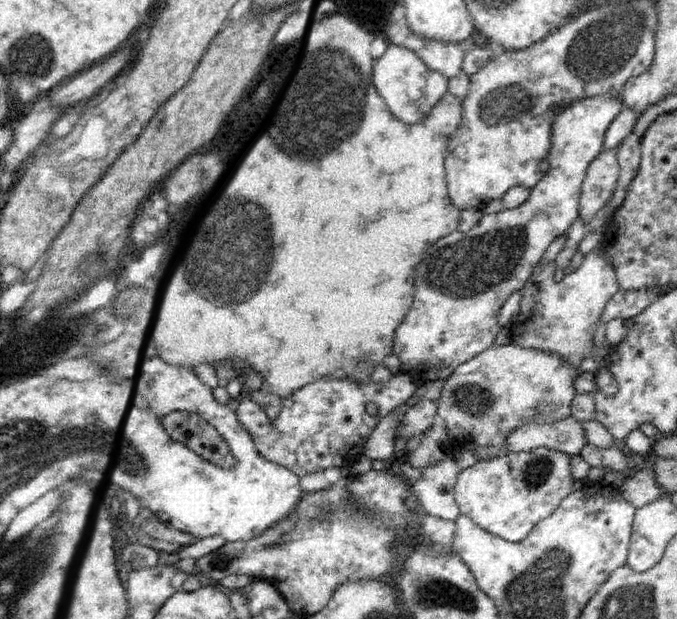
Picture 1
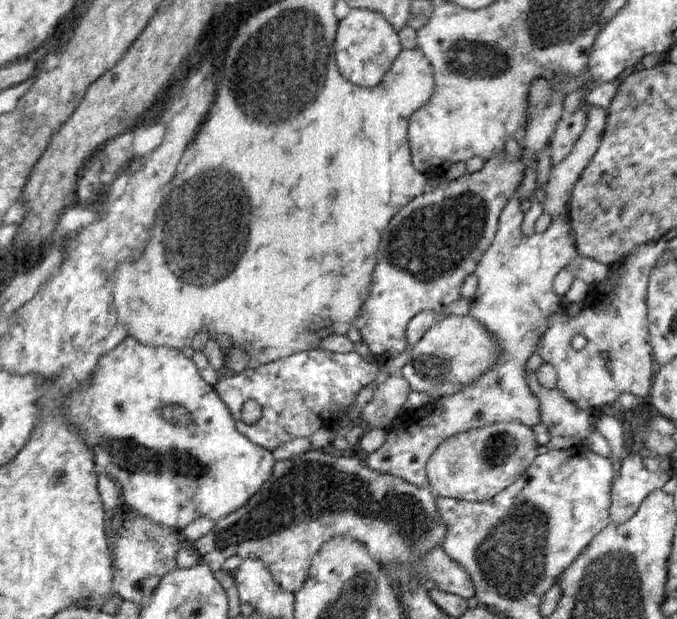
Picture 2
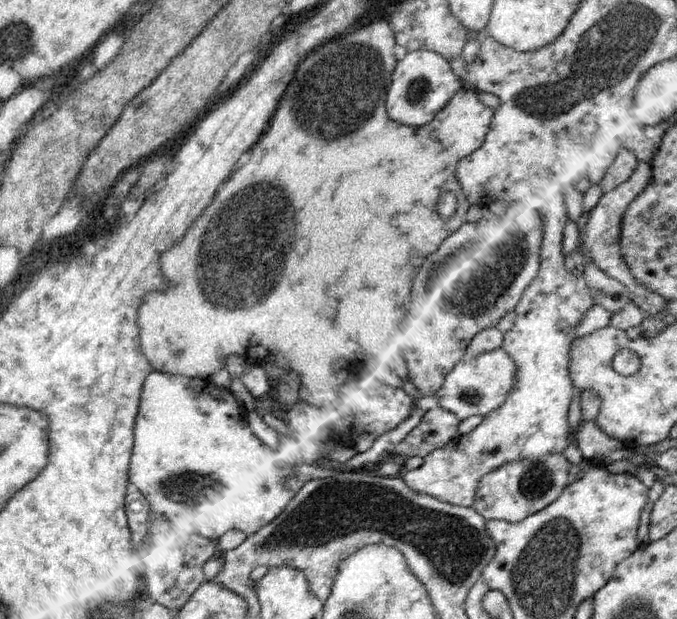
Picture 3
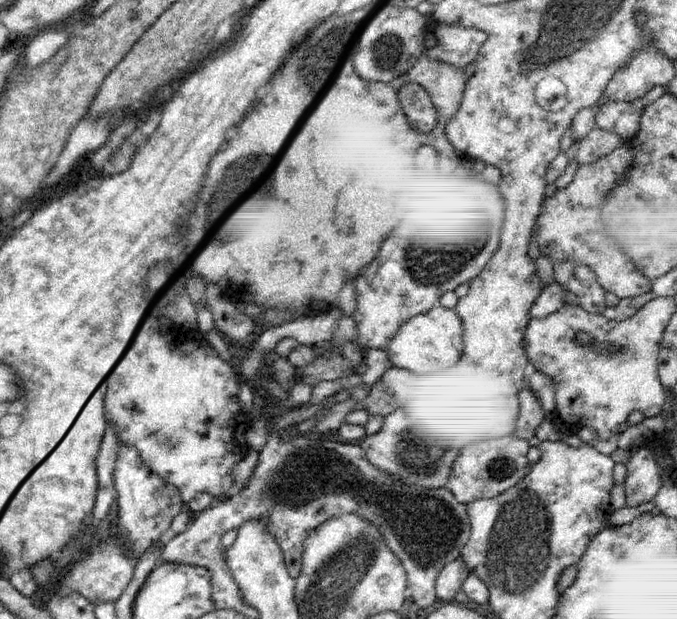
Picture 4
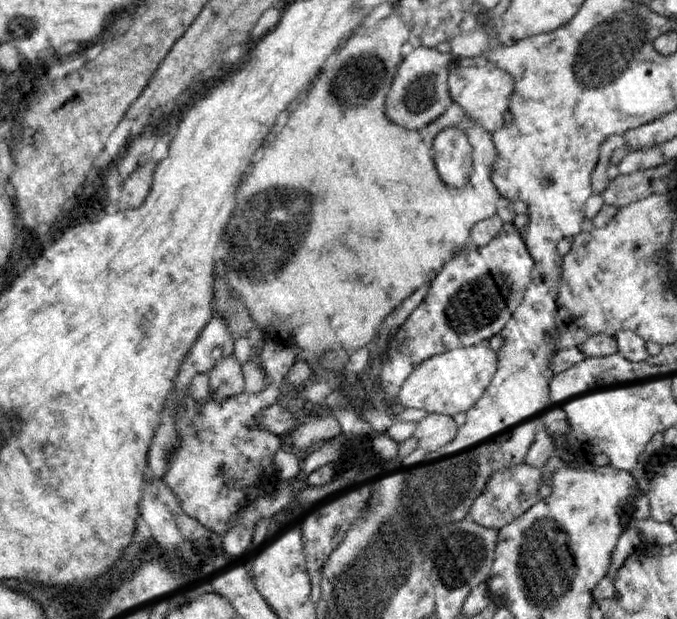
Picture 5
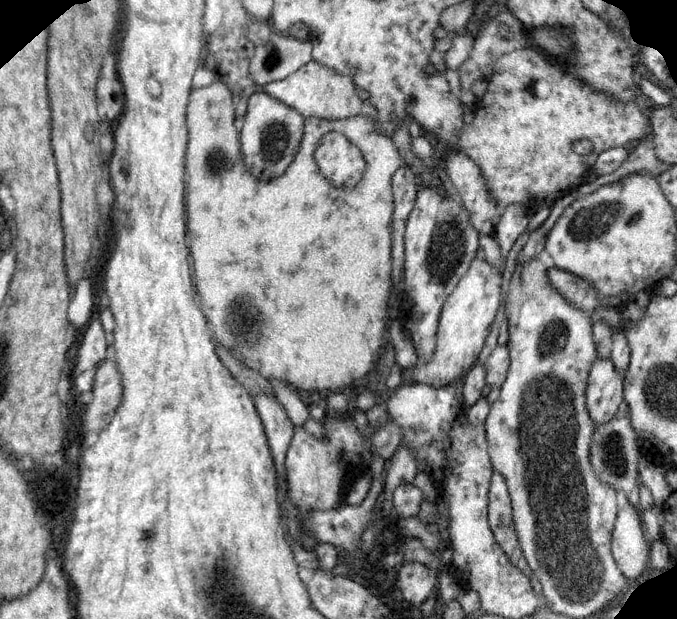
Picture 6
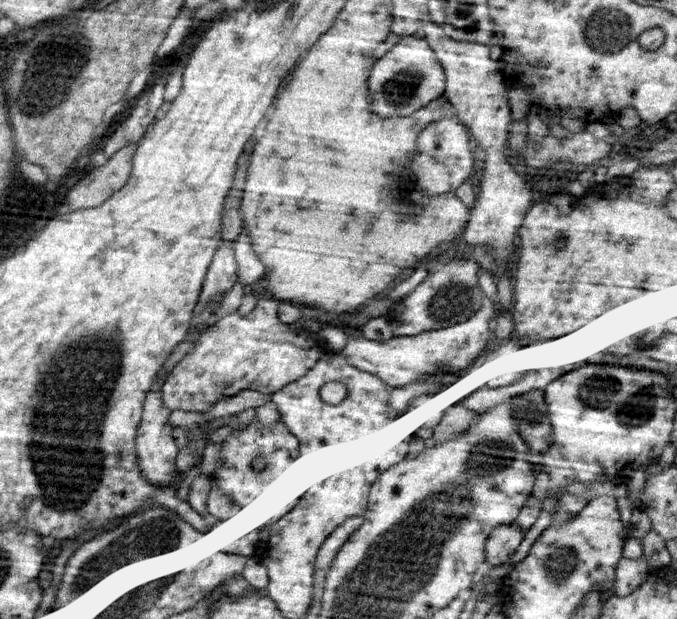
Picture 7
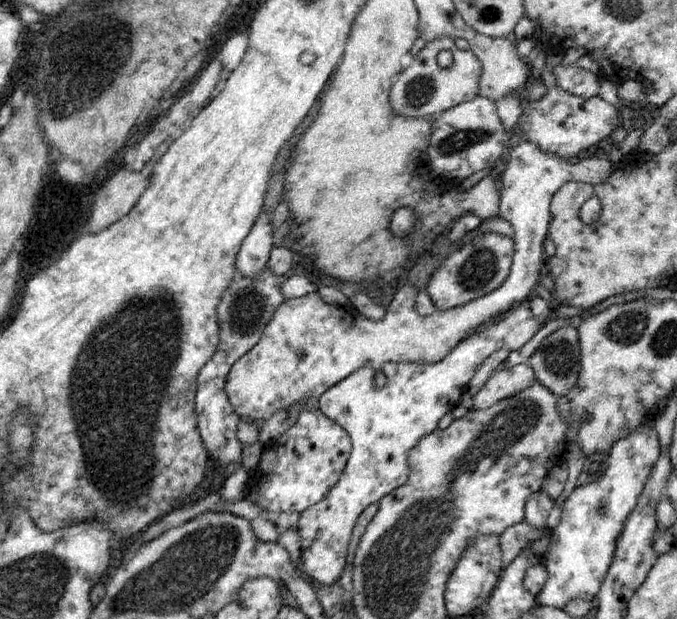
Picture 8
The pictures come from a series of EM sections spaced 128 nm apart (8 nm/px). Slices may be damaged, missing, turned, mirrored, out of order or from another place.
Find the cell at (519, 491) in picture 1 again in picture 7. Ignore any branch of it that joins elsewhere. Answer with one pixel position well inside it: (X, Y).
(504, 542)

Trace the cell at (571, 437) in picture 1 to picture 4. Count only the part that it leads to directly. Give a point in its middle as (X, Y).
(580, 25)

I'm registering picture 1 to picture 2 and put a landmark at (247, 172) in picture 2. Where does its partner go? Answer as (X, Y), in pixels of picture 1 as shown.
(277, 190)

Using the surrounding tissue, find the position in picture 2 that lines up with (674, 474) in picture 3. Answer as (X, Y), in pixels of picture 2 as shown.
(637, 445)

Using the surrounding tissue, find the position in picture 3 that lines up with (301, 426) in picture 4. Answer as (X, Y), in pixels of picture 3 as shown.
(338, 464)

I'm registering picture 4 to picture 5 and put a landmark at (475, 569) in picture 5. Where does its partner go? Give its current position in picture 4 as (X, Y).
(450, 545)

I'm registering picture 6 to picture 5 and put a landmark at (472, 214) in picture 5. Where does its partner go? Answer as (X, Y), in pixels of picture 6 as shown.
(384, 176)

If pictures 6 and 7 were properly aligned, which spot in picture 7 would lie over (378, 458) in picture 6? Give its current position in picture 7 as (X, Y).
(273, 381)

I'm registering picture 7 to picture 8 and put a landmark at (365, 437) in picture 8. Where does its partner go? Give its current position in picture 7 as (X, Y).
(317, 441)

